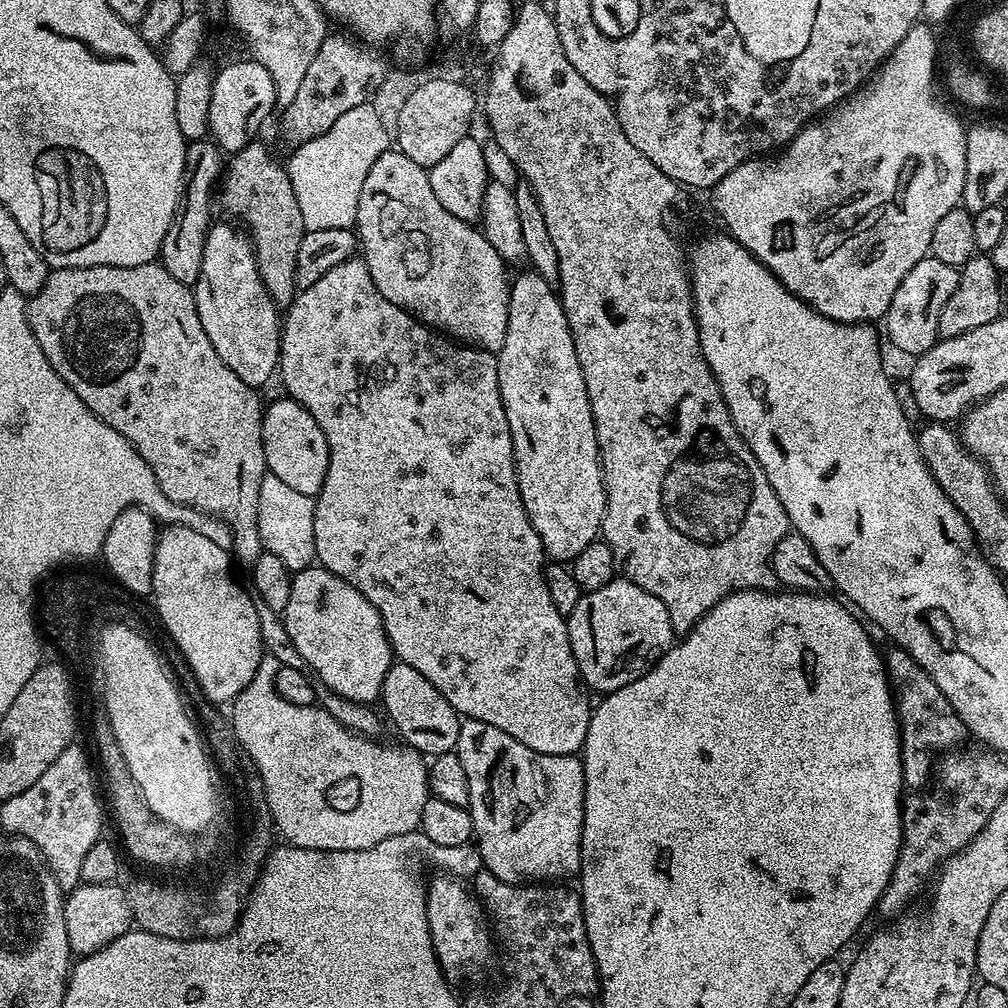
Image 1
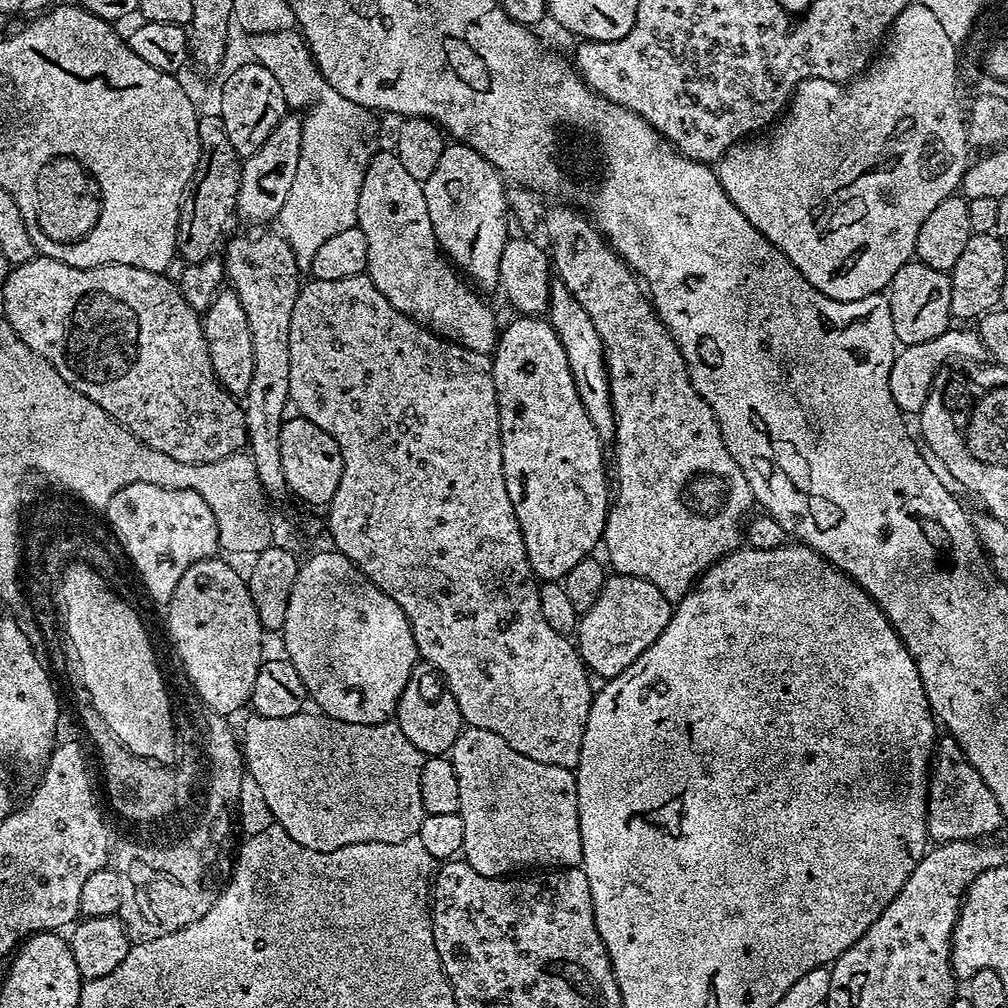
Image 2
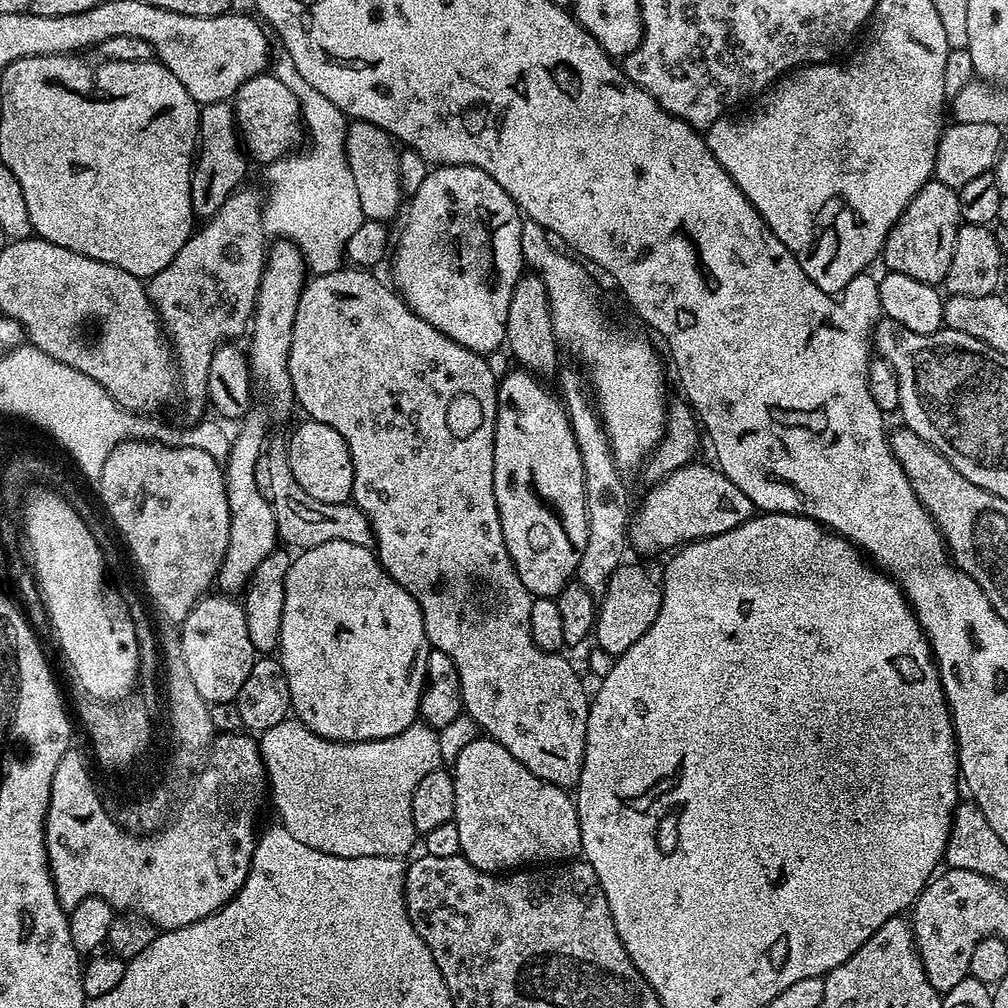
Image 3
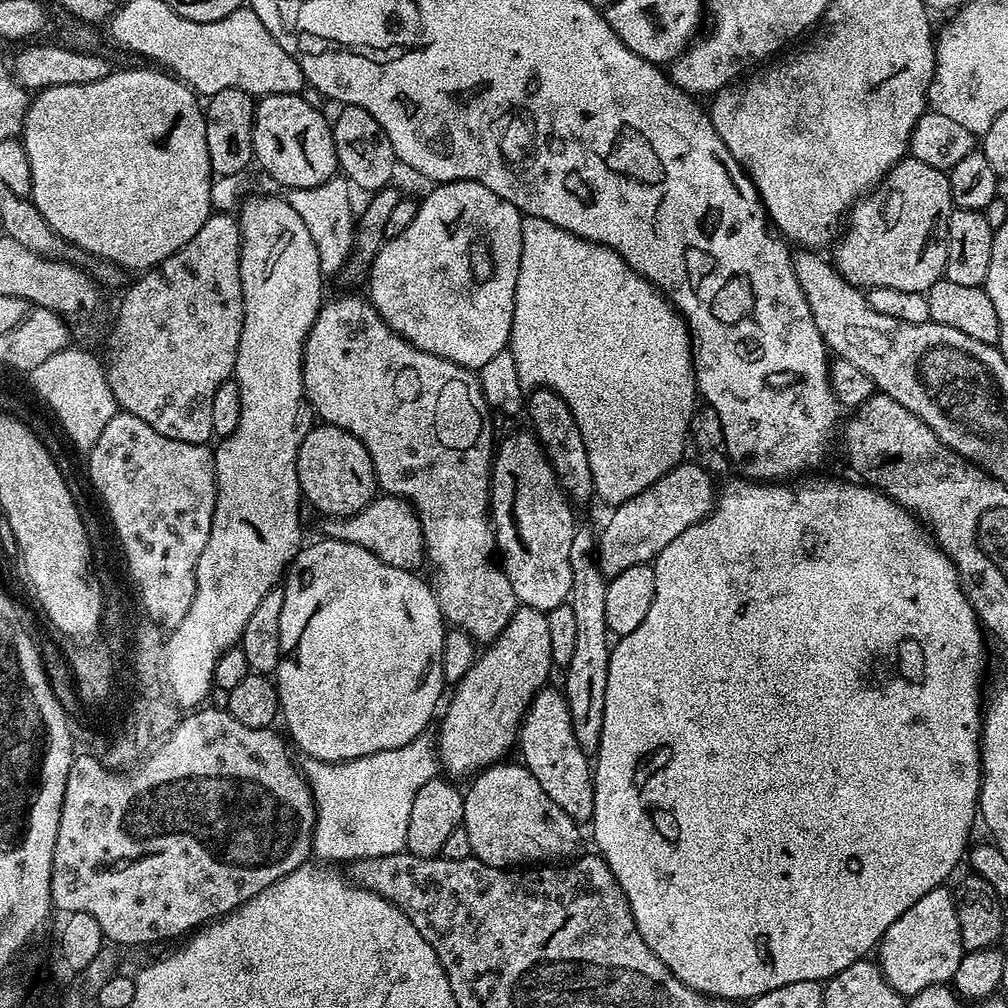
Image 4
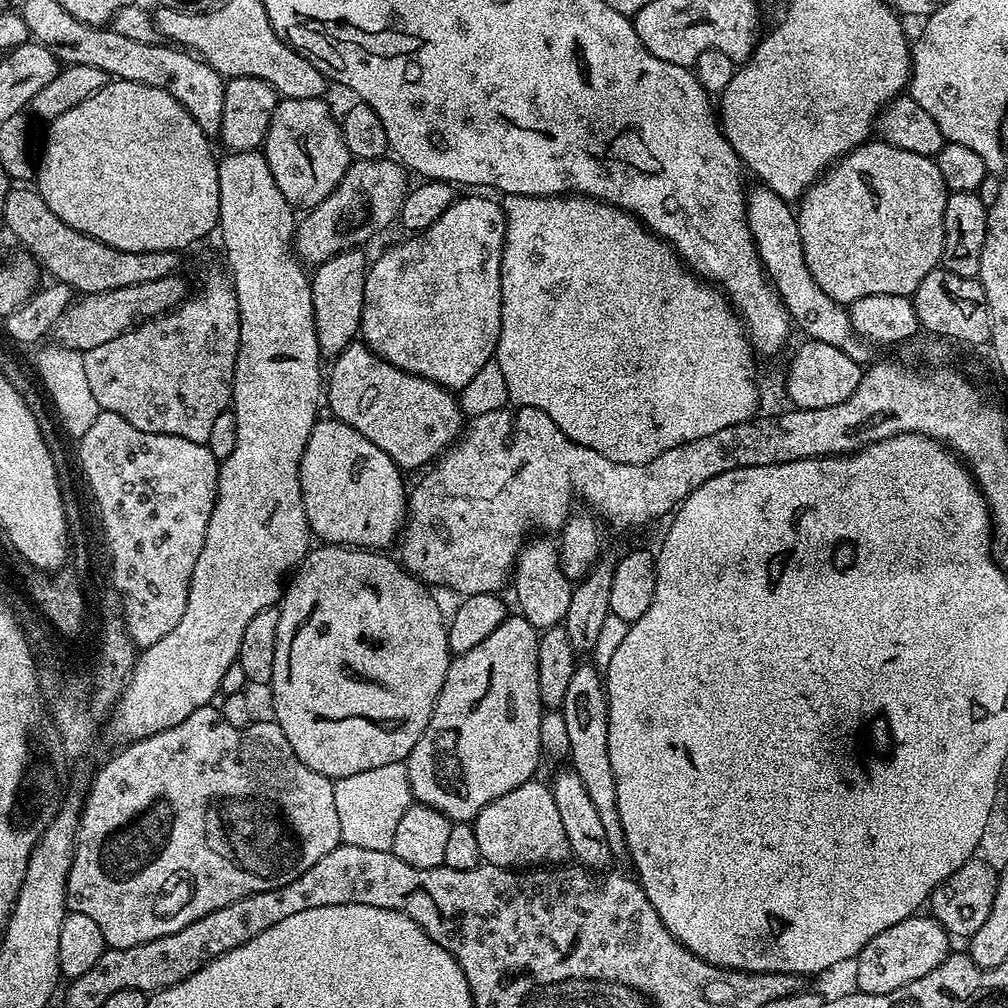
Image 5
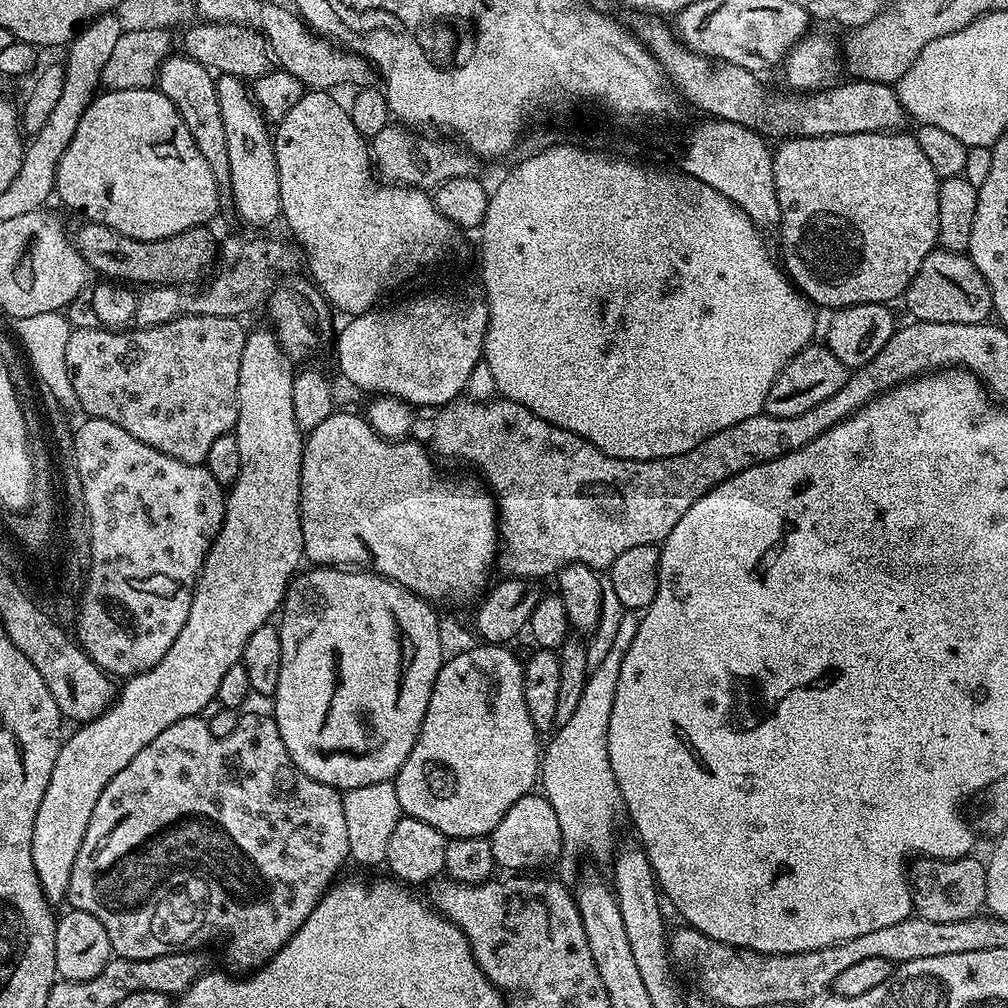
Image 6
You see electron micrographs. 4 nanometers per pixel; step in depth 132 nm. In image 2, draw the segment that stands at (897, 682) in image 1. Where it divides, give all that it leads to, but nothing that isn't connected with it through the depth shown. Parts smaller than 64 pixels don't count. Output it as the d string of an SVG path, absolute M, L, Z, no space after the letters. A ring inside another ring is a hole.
M947 734L939 737L934 748L934 759L930 764L928 790L928 827L929 841L945 844L955 840L979 840L992 838L1003 824L1006 817L998 806L998 798L982 782L982 774L970 766L966 754L956 745L956 740Z

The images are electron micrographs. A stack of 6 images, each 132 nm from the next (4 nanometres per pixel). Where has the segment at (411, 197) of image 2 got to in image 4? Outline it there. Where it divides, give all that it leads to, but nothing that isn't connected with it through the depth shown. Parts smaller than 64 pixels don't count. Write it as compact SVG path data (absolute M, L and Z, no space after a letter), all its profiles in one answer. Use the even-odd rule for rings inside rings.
M343 105L336 120L331 121L334 150L339 171L346 177L349 185L365 188L368 194L375 194L393 183L392 175L398 169L394 146L386 138L386 130L374 122L374 114L366 114L358 106Z

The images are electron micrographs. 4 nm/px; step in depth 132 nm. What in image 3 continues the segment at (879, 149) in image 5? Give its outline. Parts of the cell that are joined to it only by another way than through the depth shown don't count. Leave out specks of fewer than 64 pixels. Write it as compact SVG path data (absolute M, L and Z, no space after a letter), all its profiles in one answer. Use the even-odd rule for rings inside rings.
M935 178L929 180L922 186L922 190L918 190L916 197L908 203L906 210L890 230L882 253L883 267L890 272L910 274L910 278L918 278L918 282L943 285L950 270L954 238L961 223L957 189L946 186Z

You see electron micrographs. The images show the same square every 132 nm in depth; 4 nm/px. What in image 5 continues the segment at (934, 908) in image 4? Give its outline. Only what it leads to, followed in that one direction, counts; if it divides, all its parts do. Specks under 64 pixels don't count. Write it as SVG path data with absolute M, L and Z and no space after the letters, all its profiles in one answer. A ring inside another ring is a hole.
M917 914L890 926L890 930L882 930L874 938L870 938L867 946L861 950L854 961L856 967L856 984L859 991L866 994L890 994L890 990L898 990L898 986L906 986L906 982L914 982L914 978L922 978L922 974L930 974L950 954L950 937L946 929L930 914Z

